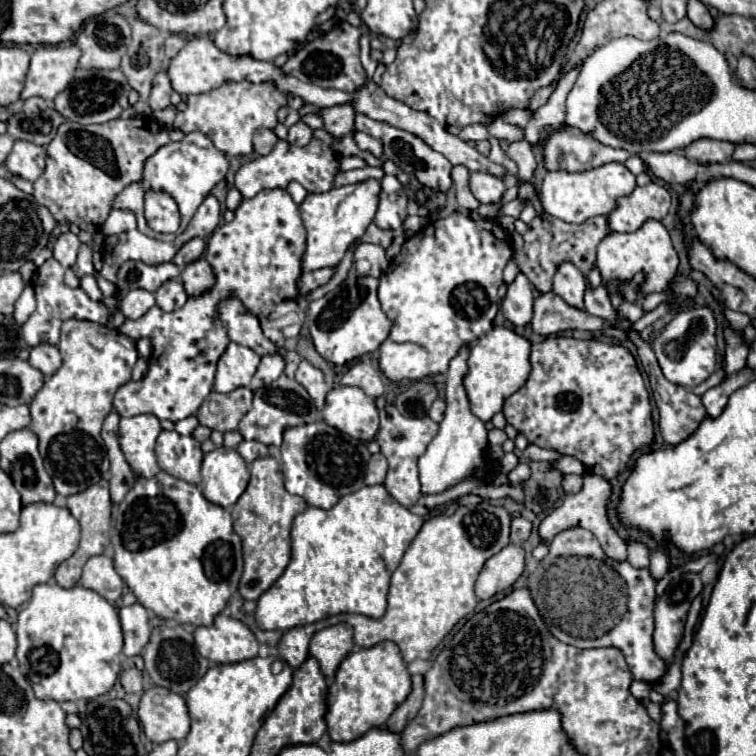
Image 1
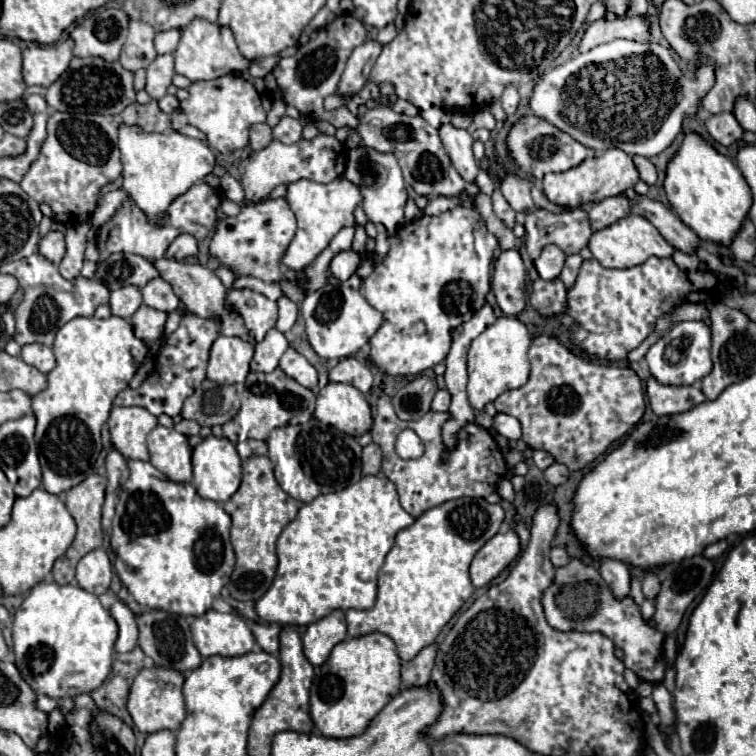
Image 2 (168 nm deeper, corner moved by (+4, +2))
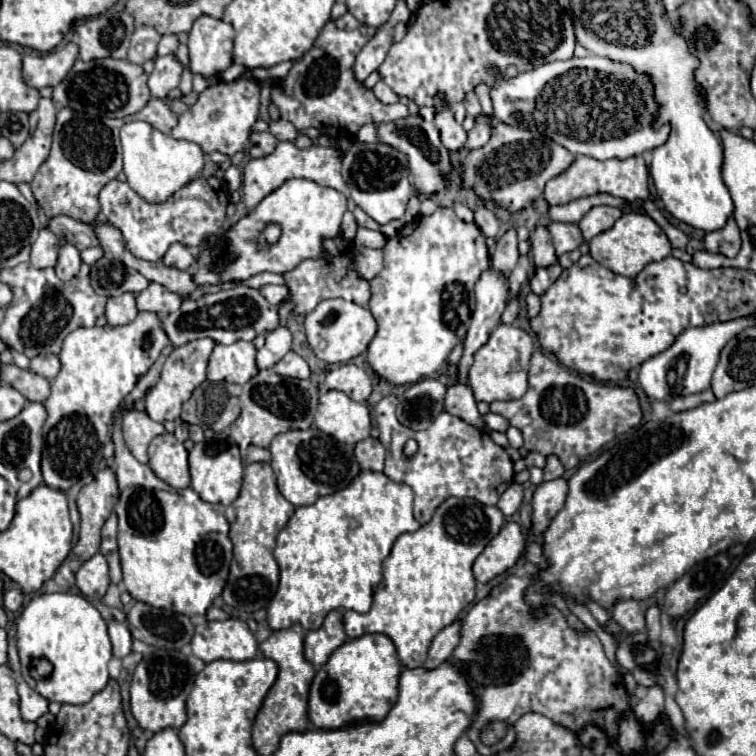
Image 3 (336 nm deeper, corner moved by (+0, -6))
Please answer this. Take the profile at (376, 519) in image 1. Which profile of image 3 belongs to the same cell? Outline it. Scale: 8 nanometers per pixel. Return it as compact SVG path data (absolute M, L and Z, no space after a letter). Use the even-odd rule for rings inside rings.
M361 470L359 476L355 476L355 480L351 480L351 484L339 492L321 496L311 506L295 508L287 526L277 536L277 546L273 550L273 556L281 568L281 582L267 610L269 626L273 630L281 630L299 622L305 630L315 630L335 608L367 612L367 608L371 608L373 592L383 578L381 564L391 552L393 542L405 532L415 532L419 526L421 524L413 518L411 488L407 484L389 480L383 472L371 470Z

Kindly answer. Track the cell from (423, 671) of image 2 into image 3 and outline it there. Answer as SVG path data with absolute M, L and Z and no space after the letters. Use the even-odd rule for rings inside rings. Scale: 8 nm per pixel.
M455 620L453 624L445 626L433 640L431 648L429 648L429 656L425 660L425 668L435 668L439 666L445 658L449 658L453 654L453 650L457 648L461 638L461 622Z

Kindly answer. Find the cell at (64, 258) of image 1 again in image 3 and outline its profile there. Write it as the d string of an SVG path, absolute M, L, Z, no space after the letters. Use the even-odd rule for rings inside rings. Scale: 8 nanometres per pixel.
M41 230L39 238L31 246L29 264L33 268L53 268L57 256L59 256L59 238L51 236L51 232L47 230Z

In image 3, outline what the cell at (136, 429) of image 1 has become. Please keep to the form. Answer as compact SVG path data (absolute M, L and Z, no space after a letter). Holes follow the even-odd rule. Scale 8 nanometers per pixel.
M131 410L123 416L123 438L125 444L129 448L129 452L141 462L147 464L147 446L149 442L163 434L165 428L159 422L153 422L147 412L139 412L139 410Z

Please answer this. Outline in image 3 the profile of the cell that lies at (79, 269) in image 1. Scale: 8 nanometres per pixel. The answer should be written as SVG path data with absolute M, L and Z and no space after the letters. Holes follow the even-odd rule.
M63 244L59 248L59 258L57 258L57 264L55 264L55 274L61 280L71 280L79 272L79 266L81 266L79 250L75 246L71 246L71 244Z

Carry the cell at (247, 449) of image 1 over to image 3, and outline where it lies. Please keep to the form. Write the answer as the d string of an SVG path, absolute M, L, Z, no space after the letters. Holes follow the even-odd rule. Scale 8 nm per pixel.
M249 446L247 450L243 450L241 454L243 464L253 464L253 462L271 462L271 454L267 448L257 448L257 446Z

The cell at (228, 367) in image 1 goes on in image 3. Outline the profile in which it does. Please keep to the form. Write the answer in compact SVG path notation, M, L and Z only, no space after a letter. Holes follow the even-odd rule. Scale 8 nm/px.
M237 340L235 344L217 344L207 368L207 380L245 384L259 372L255 364L253 342Z

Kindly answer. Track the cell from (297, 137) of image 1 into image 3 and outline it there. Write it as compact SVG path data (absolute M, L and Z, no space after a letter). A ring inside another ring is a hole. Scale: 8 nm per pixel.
M279 118L279 120L273 120L269 122L269 132L277 138L277 140L295 140L297 136L297 130L291 122Z

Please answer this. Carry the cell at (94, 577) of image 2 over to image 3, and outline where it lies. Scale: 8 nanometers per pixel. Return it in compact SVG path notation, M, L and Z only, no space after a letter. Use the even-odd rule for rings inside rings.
M103 554L89 558L77 572L77 588L89 600L101 600L109 588L109 568Z

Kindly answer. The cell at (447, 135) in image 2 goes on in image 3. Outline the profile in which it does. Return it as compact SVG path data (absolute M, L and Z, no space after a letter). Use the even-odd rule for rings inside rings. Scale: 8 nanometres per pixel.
M443 102L443 110L439 110L435 114L435 126L441 134L441 142L447 150L451 152L459 152L461 146L467 140L467 132L463 130L463 126L459 126L453 118L453 112L447 108L447 102Z

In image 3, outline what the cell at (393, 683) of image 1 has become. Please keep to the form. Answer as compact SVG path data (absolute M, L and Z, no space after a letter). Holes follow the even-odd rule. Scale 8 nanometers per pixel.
M365 634L341 644L317 670L309 690L309 720L317 728L335 730L351 722L383 720L397 700L401 664L385 634Z

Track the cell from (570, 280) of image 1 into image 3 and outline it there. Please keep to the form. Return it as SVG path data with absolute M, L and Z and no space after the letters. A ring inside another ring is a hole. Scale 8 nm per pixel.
M535 226L535 230L531 232L531 254L537 268L557 262L557 256L551 244L551 234L545 226Z

